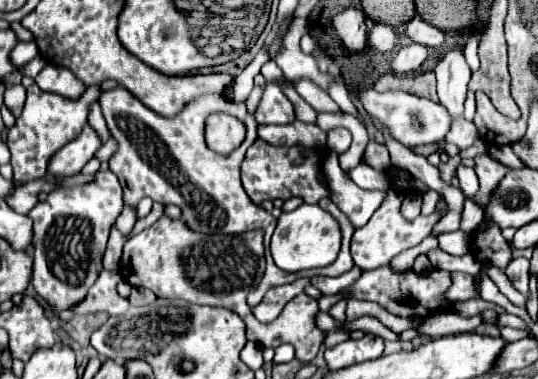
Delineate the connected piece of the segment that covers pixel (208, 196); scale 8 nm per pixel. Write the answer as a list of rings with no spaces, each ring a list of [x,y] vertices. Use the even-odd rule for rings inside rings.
[[[116,87],[104,91],[100,97],[102,113],[108,123],[112,137],[118,141],[118,153],[110,159],[110,171],[120,179],[124,189],[124,205],[130,205],[130,197],[136,195],[180,195],[180,201],[196,201],[196,229],[198,233],[244,233],[252,229],[264,229],[264,258],[266,268],[262,277],[262,291],[254,293],[254,297],[262,297],[268,289],[286,285],[296,281],[298,277],[338,277],[352,269],[350,257],[350,239],[355,228],[348,221],[348,217],[332,203],[332,199],[320,199],[318,205],[328,211],[342,227],[342,249],[338,259],[330,267],[314,269],[314,271],[288,272],[279,269],[270,253],[270,240],[272,237],[272,215],[264,211],[260,205],[250,203],[250,197],[242,189],[240,183],[240,163],[244,159],[246,149],[258,139],[256,135],[256,119],[246,113],[244,103],[226,101],[222,95],[204,95],[198,103],[190,103],[182,115],[174,119],[162,119],[154,115],[148,107],[144,107],[128,89]],[[206,113],[228,113],[238,118],[246,127],[246,139],[236,147],[230,155],[218,155],[206,145],[204,129],[206,129]],[[224,215],[224,227],[222,227]]]

